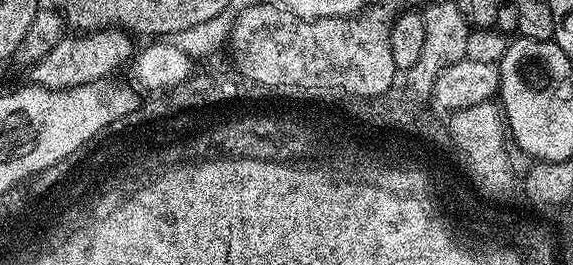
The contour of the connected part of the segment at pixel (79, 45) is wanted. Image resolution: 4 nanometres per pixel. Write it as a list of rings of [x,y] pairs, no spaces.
[[[96,29],[91,33],[80,33],[75,39],[64,37],[57,43],[39,63],[33,64],[32,71],[34,71],[33,82],[37,86],[45,87],[47,89],[61,89],[63,87],[72,87],[79,83],[89,83],[91,81],[101,80],[104,69],[114,69],[117,64],[128,62],[135,54],[136,46],[135,40],[131,38],[125,30],[122,29]]]

